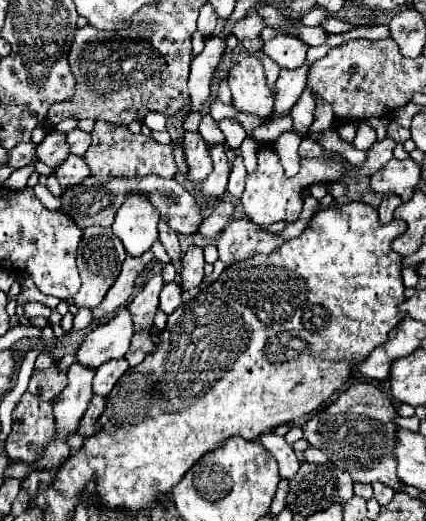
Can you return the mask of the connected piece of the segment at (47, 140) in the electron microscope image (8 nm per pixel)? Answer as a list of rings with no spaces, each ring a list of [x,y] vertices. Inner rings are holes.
[[[57,129],[47,131],[47,135],[43,137],[43,141],[37,145],[37,153],[39,153],[39,159],[45,165],[55,167],[69,153],[69,145],[65,141],[65,133],[61,133]]]

